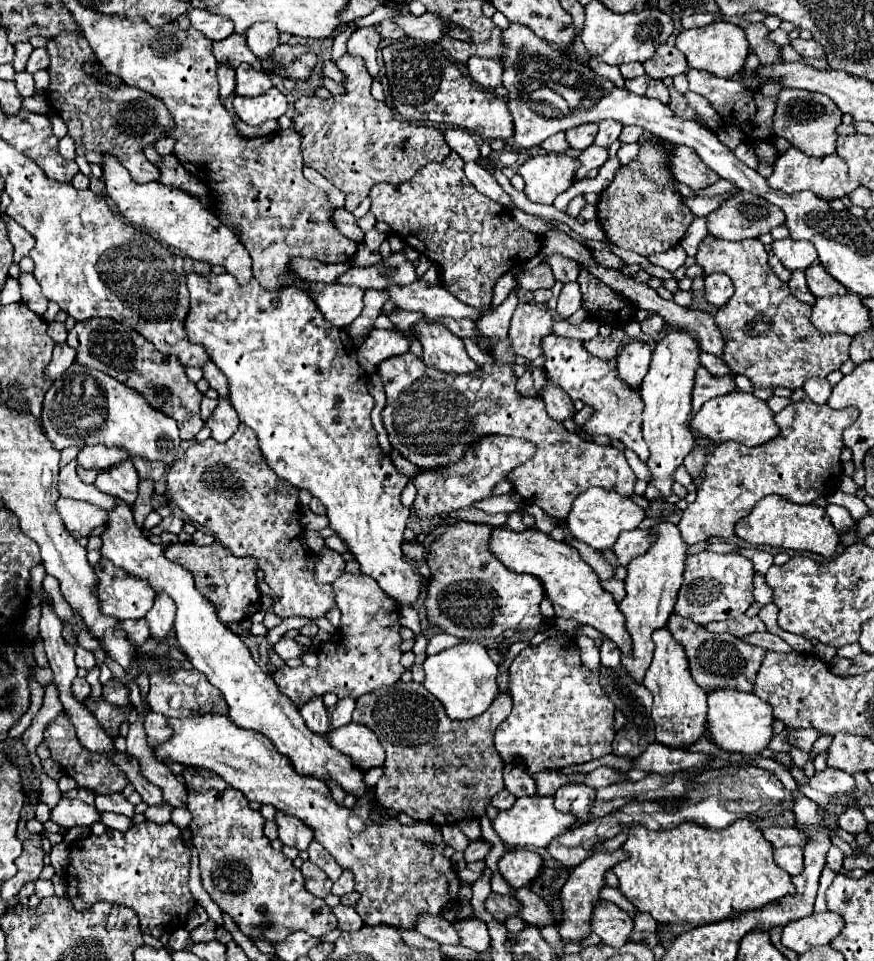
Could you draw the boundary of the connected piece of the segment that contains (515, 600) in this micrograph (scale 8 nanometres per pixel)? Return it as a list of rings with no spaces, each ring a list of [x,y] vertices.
[[[460,520],[458,524],[448,526],[430,544],[430,550],[426,552],[426,562],[432,572],[426,596],[428,620],[442,632],[470,642],[480,642],[484,638],[496,640],[504,634],[504,630],[546,630],[548,636],[562,636],[552,626],[544,626],[544,616],[540,614],[544,588],[538,578],[530,574],[516,574],[494,558],[488,550],[490,532],[490,524]]]

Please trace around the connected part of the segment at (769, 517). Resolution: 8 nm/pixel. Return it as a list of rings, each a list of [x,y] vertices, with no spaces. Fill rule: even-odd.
[[[766,496],[762,502],[754,506],[754,510],[736,524],[736,534],[746,540],[752,546],[774,546],[774,548],[790,548],[790,550],[802,550],[802,552],[814,552],[824,558],[834,556],[836,546],[840,542],[838,534],[832,528],[830,518],[826,516],[826,510],[808,504],[792,504],[780,496]]]

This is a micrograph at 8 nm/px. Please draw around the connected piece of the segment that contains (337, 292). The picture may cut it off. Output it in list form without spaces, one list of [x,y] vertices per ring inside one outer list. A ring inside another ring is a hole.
[[[302,282],[302,290],[318,304],[324,318],[338,328],[354,322],[364,308],[364,290],[358,286]]]

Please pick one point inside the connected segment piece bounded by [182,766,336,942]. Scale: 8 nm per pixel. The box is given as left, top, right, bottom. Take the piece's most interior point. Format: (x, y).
(244, 875)

